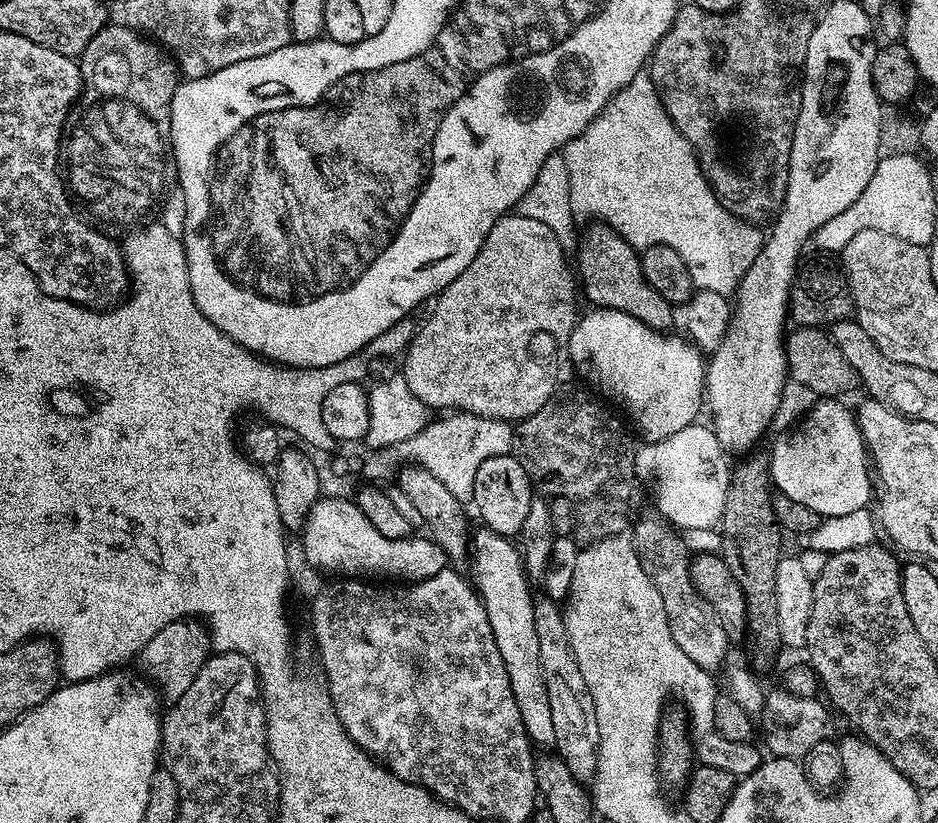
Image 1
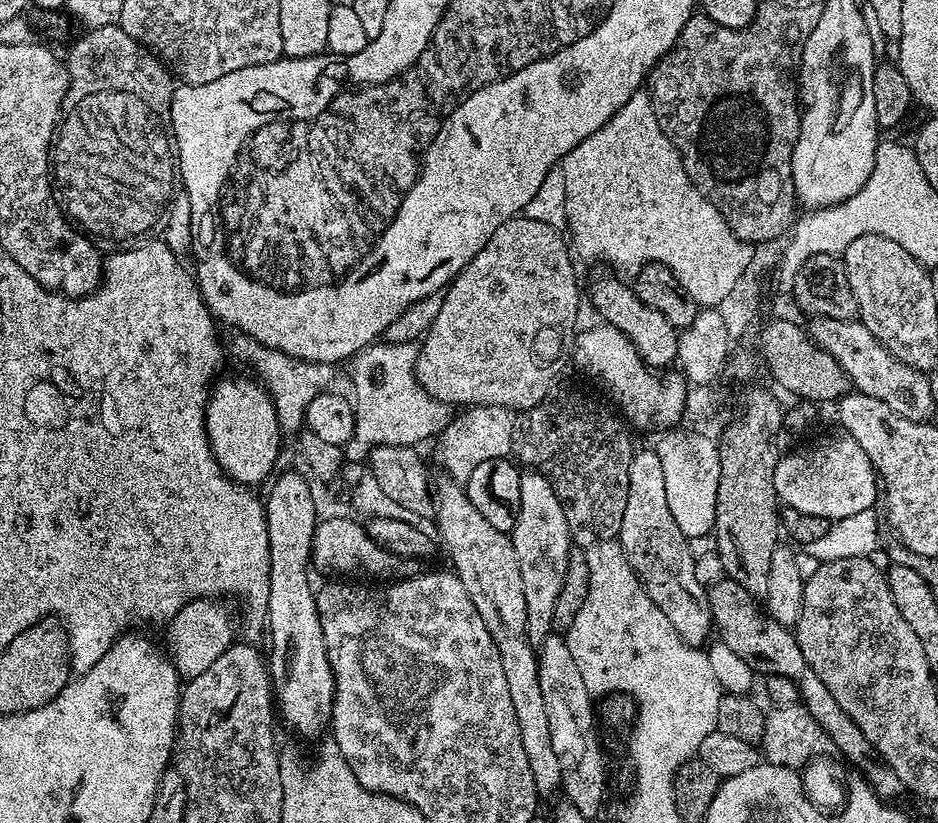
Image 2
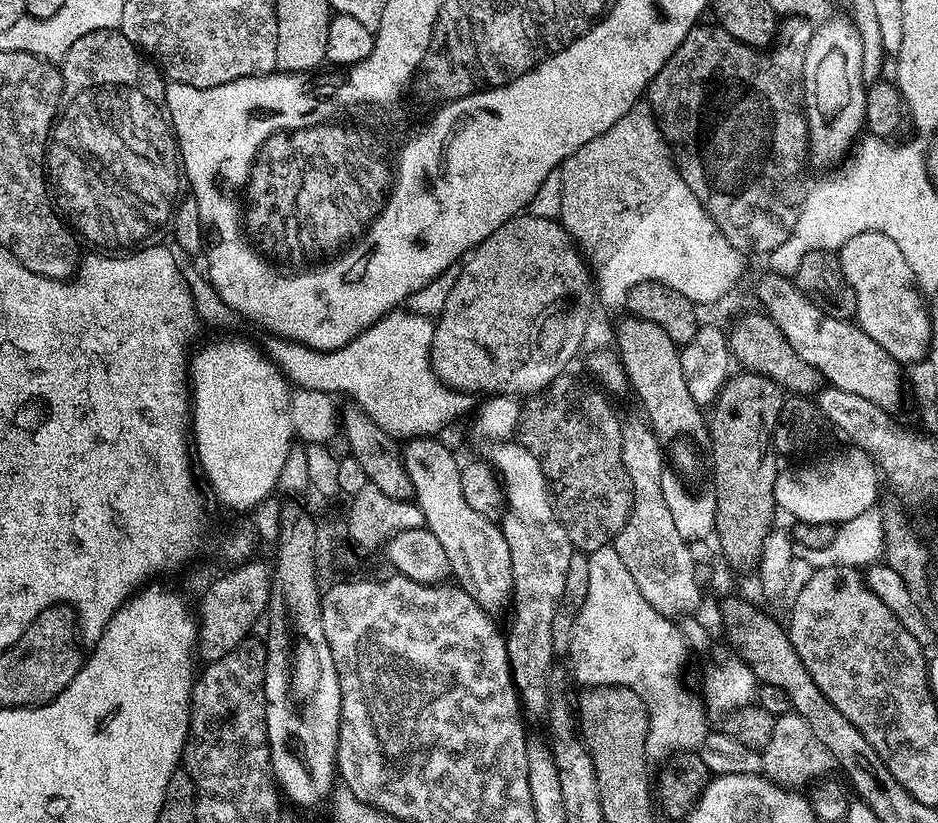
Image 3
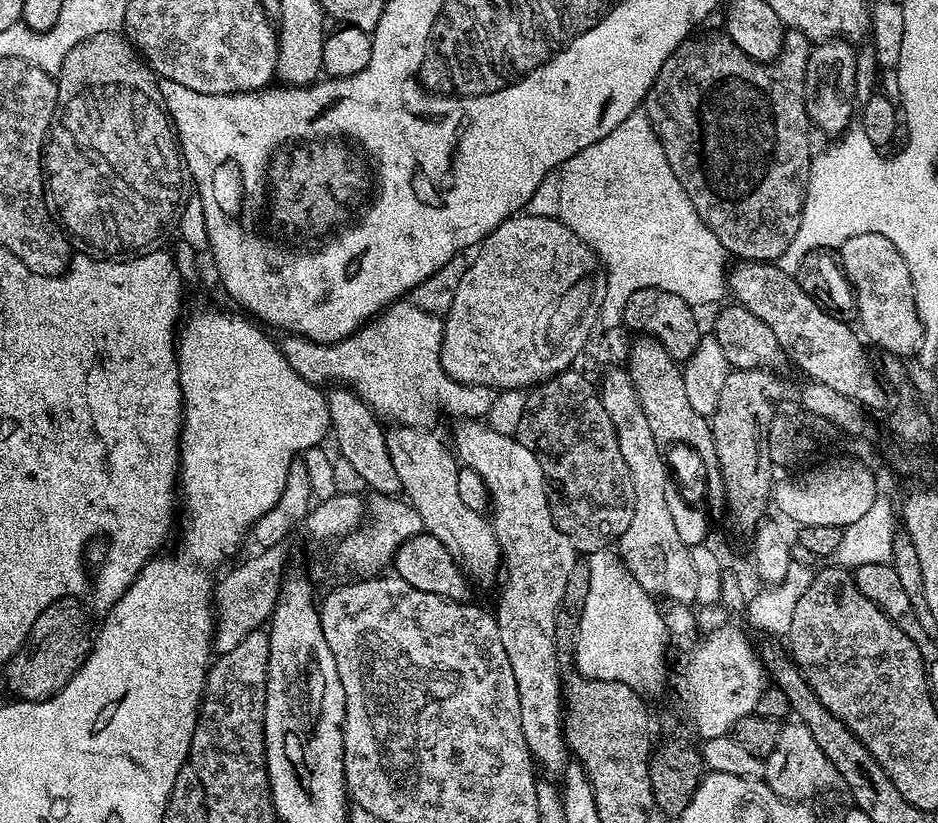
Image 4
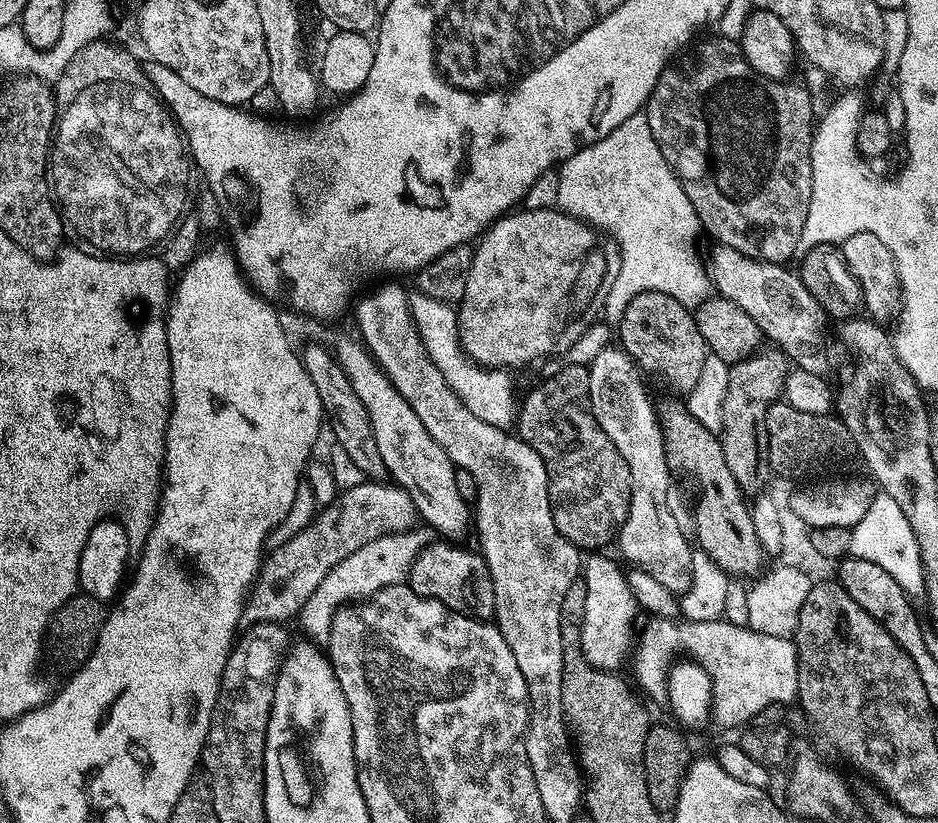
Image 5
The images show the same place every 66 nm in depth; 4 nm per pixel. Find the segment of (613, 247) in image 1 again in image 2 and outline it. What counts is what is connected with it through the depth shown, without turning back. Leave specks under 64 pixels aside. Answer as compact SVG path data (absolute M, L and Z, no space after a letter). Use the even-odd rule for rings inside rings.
M610 275L612 276L598 277L592 284L592 304L596 307L597 314L600 315L597 317L603 323L612 324L618 330L622 330L622 334L626 334L626 338L630 338L630 342L636 347L638 354L644 359L649 369L664 370L675 365L677 363L676 351L678 350L677 329L673 328L670 322L666 322L666 318L662 318L662 314L658 314L658 310L642 303L635 287L628 285L627 288L620 281L623 279L619 275Z

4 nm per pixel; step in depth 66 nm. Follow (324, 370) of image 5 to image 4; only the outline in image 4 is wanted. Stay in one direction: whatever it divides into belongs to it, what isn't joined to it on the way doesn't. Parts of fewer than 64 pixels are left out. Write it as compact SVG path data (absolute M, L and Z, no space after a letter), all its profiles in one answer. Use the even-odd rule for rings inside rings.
M332 386L327 389L328 422L331 431L336 432L336 444L344 455L344 460L356 471L356 476L377 496L399 497L402 492L398 470L394 470L394 462L390 462L390 450L385 429L380 429L378 419L367 402L356 395L347 386Z

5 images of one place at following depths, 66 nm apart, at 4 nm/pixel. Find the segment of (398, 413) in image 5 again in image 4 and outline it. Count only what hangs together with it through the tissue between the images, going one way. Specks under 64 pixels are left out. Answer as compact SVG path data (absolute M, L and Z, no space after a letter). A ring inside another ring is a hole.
M396 426L393 432L387 433L388 449L390 450L390 462L394 462L394 470L398 470L398 478L402 487L402 492L410 501L413 508L418 510L418 514L424 523L424 531L429 532L446 550L456 559L456 563L464 569L465 573L473 581L480 584L497 583L502 572L502 557L500 555L500 543L496 537L496 532L492 529L492 521L485 513L470 510L470 506L462 503L462 498L458 494L458 467L457 457L453 449L448 448L432 432L423 432L420 426Z

